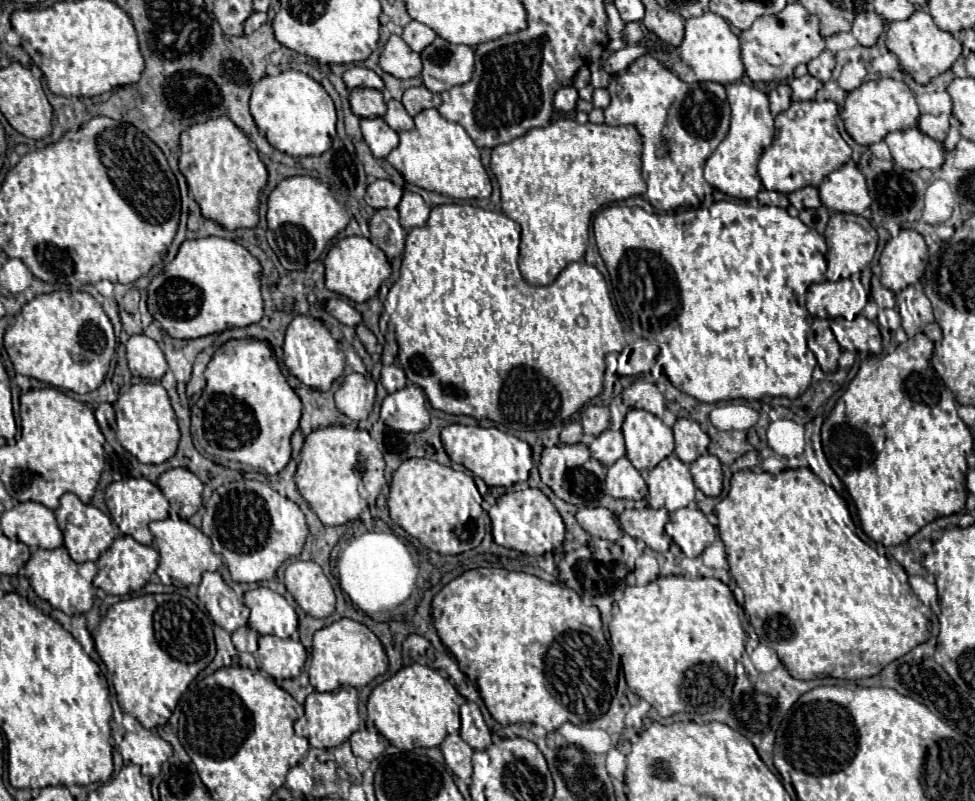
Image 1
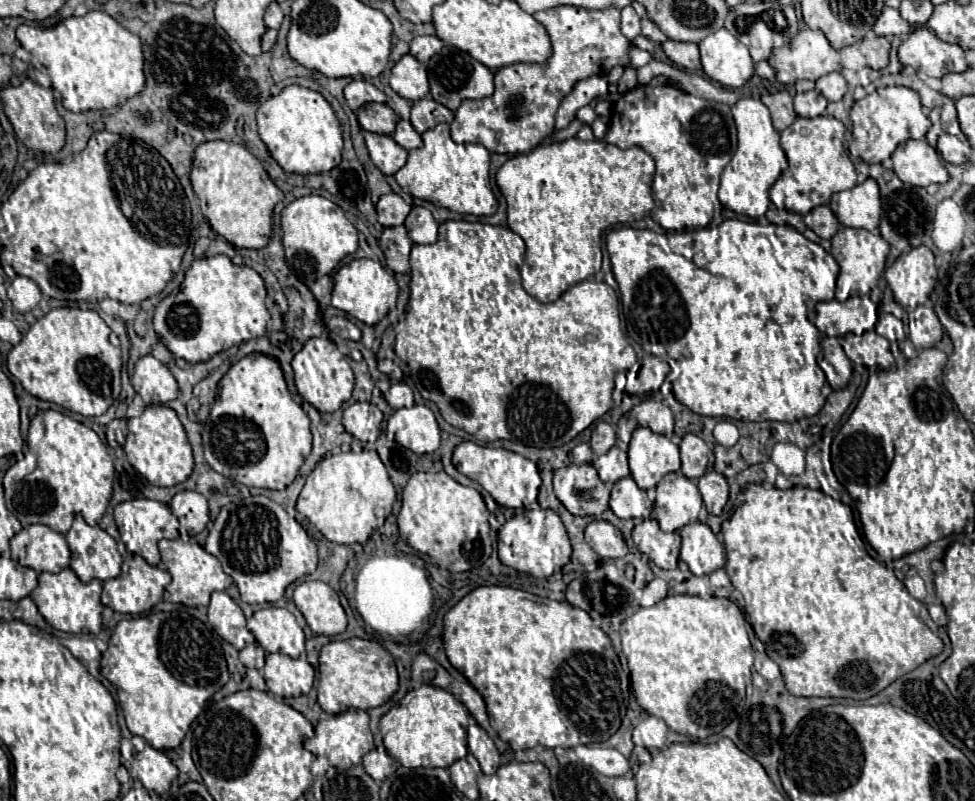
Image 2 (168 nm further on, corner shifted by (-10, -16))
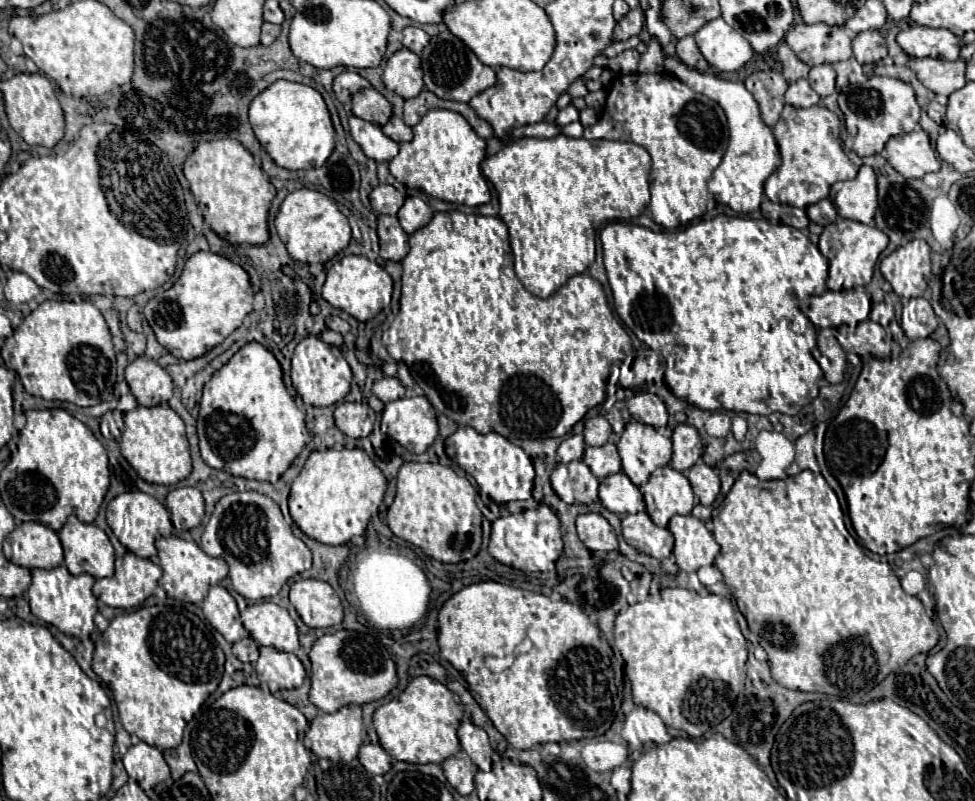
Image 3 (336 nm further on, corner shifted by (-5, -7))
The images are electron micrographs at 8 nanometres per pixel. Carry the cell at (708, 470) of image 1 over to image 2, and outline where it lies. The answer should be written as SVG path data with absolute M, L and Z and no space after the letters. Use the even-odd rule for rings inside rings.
M706 472L698 478L698 490L704 498L704 506L710 514L720 516L728 502L728 482L720 472Z

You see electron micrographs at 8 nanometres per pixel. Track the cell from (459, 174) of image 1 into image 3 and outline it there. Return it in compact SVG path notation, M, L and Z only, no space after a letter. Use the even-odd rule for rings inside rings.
M433 109L425 113L419 125L413 127L413 139L399 145L399 155L391 159L391 175L411 187L421 189L431 197L459 203L459 205L483 205L491 199L489 185L481 175L481 161L485 159L485 141L471 129L471 125L453 111Z

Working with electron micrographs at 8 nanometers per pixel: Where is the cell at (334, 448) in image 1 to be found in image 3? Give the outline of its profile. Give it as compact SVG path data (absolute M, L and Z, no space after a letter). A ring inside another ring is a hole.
M327 449L327 451L313 451L301 473L297 475L297 479L291 485L291 493L289 493L289 513L291 519L299 525L299 529L325 545L343 545L349 543L351 537L363 535L367 529L367 523L371 519L371 515L377 511L377 507L383 501L387 489L387 481L383 477L383 473L379 471L379 467L369 459L369 455L363 449Z

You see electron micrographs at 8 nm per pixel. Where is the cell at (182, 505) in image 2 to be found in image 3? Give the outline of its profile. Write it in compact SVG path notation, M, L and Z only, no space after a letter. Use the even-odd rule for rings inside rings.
M181 487L181 489L173 489L167 495L167 509L183 521L185 529L193 529L201 523L205 515L205 501L199 489Z

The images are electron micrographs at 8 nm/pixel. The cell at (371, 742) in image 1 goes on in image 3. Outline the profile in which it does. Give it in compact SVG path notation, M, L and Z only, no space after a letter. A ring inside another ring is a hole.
M378 743L363 745L359 749L359 761L371 775L385 775L391 769L391 757Z

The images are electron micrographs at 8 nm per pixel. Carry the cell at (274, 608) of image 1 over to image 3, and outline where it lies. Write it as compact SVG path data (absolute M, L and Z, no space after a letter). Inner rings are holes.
M271 601L249 605L241 613L241 621L257 645L275 647L277 651L285 653L295 653L299 649L295 621L289 617L287 609Z

